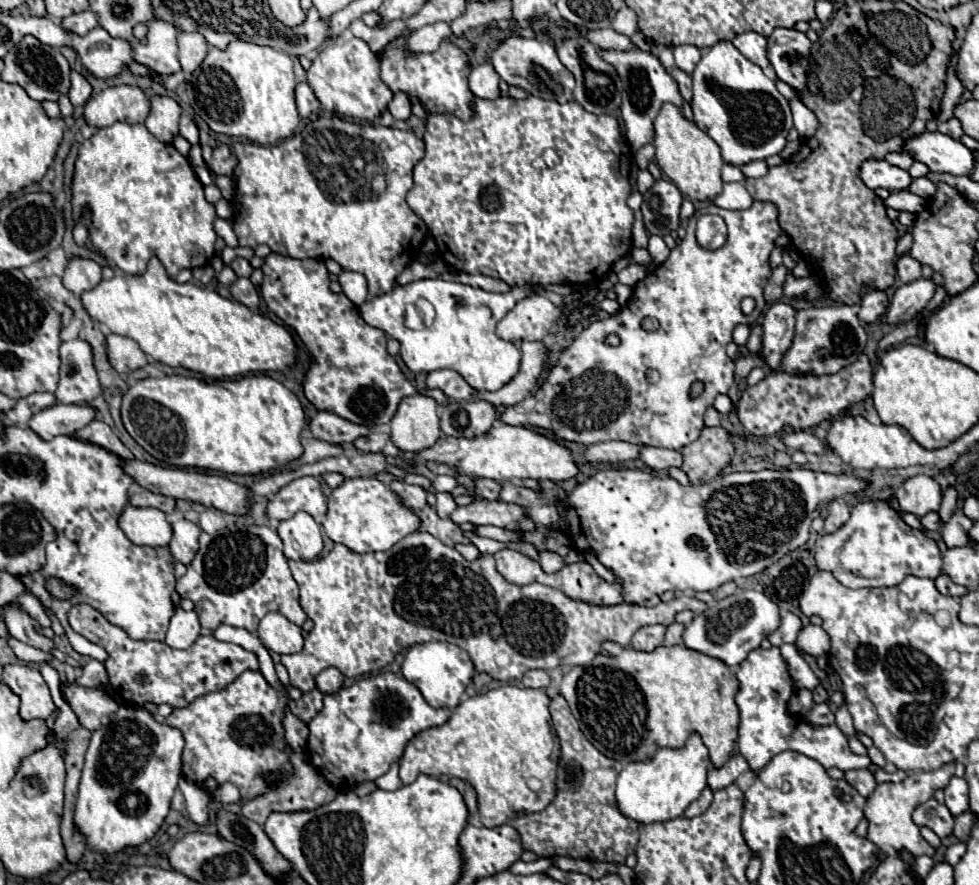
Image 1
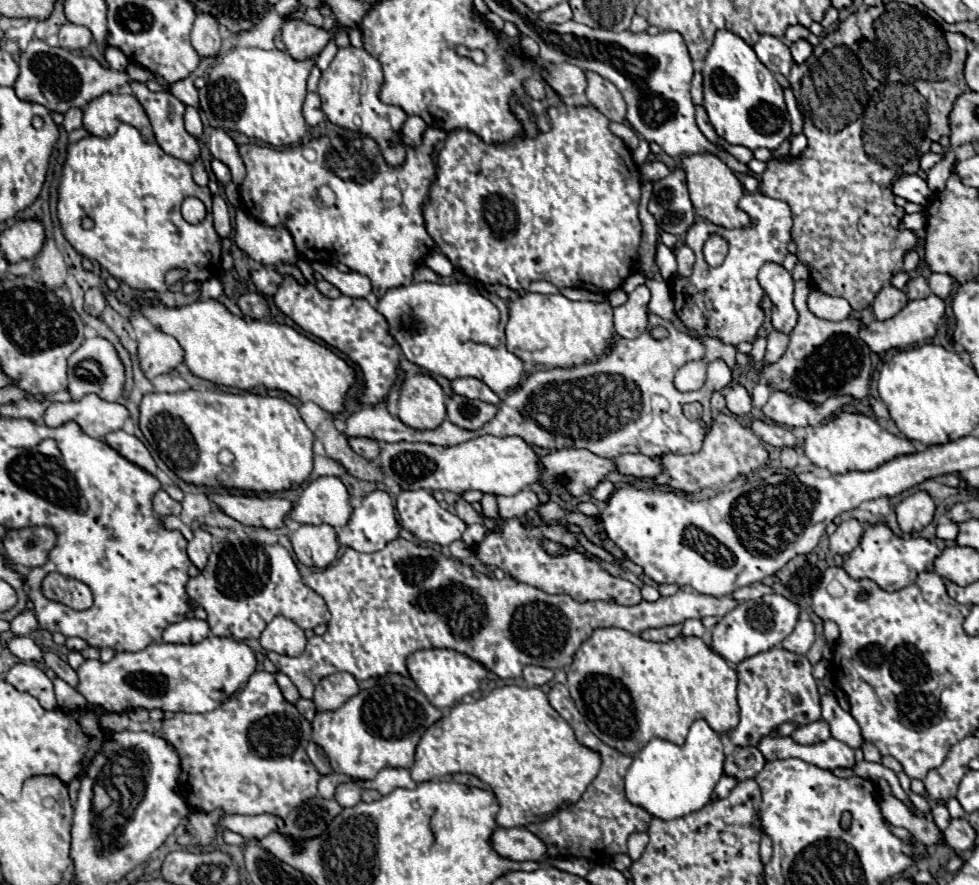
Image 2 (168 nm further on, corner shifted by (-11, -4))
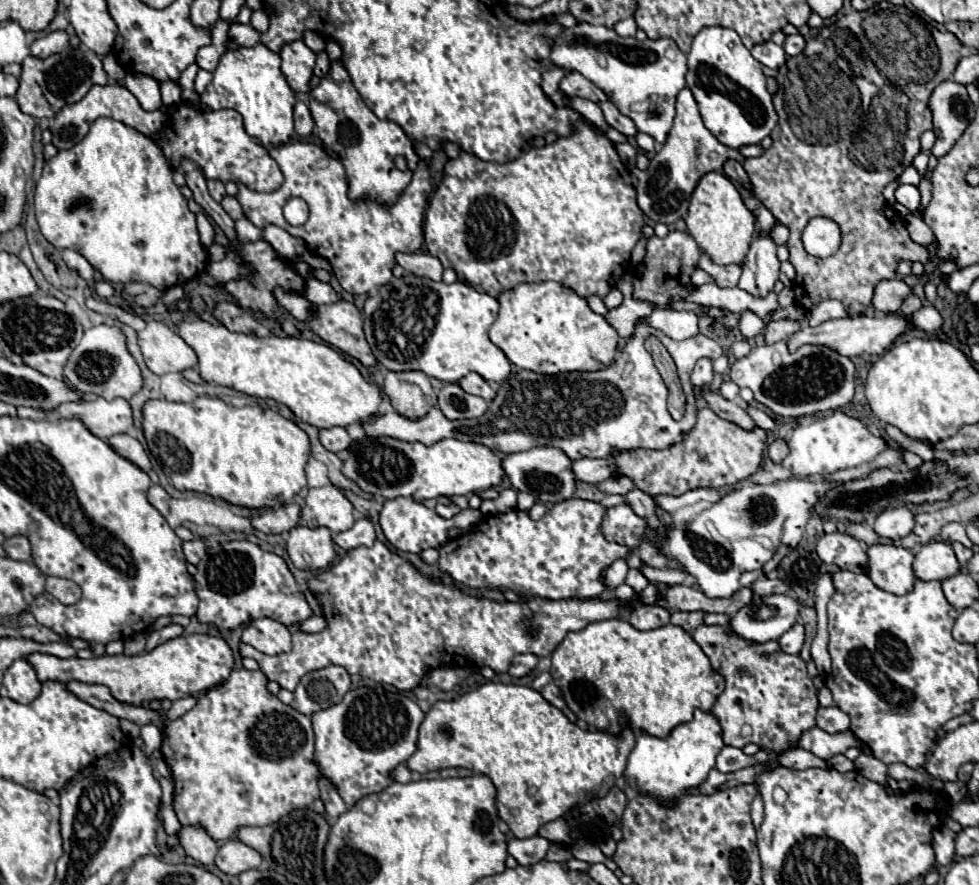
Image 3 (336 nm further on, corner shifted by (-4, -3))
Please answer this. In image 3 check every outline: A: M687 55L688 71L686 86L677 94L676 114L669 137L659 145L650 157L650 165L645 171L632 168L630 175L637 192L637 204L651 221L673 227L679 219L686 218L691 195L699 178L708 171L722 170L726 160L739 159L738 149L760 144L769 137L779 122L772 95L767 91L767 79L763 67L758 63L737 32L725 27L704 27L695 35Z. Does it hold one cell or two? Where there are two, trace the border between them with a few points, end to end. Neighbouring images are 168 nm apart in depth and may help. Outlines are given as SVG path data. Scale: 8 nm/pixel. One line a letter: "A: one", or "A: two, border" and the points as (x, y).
A: two, border (686, 85), (696, 102), (704, 126), (723, 144), (737, 150)

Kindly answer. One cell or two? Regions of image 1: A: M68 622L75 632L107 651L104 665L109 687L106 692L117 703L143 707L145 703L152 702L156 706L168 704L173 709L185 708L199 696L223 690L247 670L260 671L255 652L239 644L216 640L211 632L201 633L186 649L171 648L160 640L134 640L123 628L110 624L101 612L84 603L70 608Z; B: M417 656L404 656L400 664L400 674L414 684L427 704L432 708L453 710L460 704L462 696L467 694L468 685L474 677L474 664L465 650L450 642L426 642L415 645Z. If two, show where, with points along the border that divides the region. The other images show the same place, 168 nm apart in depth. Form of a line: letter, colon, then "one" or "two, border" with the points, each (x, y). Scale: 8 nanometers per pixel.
A: one
B: one

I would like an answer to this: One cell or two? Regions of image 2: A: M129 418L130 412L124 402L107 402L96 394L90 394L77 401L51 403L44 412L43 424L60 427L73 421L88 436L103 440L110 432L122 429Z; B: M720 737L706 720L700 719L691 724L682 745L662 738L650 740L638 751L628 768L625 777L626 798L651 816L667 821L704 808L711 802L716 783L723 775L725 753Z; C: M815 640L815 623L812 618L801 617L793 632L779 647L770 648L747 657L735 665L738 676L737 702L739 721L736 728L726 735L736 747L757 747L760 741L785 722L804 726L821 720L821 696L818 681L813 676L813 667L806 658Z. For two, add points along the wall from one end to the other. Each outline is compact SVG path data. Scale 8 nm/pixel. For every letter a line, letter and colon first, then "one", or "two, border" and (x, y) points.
A: one
B: one
C: two, border (780, 646), (789, 651), (804, 655)

